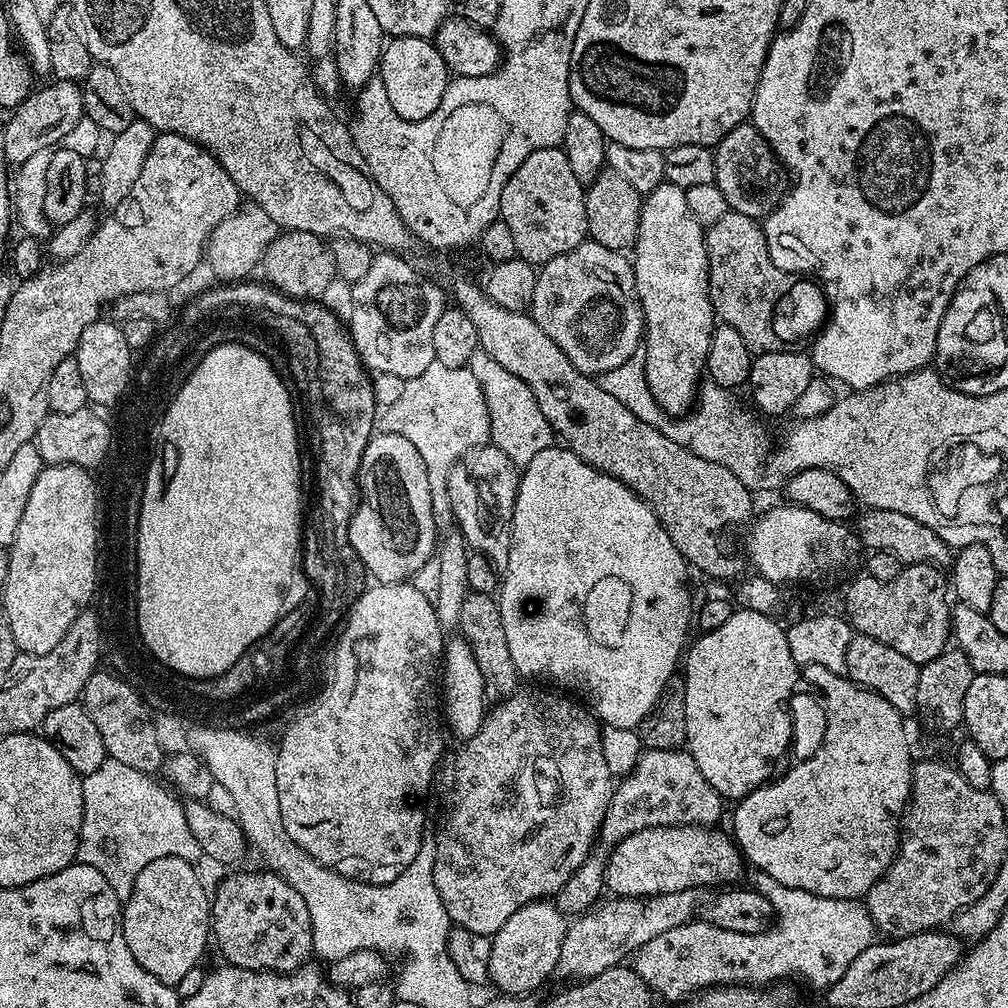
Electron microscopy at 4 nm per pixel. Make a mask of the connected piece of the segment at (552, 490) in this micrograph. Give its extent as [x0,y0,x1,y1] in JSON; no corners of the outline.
[498,446,694,729]

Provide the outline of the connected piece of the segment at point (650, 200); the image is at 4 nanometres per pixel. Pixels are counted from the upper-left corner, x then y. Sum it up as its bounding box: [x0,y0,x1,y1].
[635,182,718,417]

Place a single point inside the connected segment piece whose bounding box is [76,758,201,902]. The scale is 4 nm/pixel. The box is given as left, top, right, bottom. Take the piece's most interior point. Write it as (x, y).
(130, 820)

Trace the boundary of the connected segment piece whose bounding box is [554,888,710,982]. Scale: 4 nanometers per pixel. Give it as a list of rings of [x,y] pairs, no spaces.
[[[687,888],[681,892],[664,892],[660,896],[648,899],[612,898],[609,904],[601,903],[590,912],[575,917],[565,927],[562,938],[562,954],[558,954],[558,962],[554,973],[555,979],[568,982],[573,978],[597,976],[602,970],[623,965],[624,960],[640,951],[646,942],[658,938],[658,934],[666,934],[666,930],[674,930],[678,926],[689,923],[692,916],[707,905],[709,893],[703,888]]]

